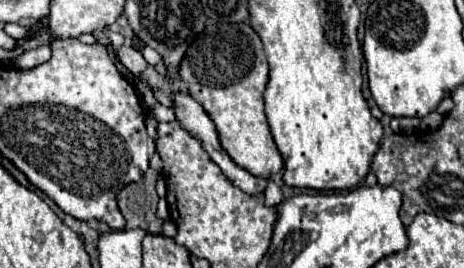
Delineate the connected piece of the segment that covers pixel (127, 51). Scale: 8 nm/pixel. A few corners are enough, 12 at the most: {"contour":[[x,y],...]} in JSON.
{"contour":[[127,44],[117,48],[121,64],[131,74],[141,74],[147,66],[137,50]]}

